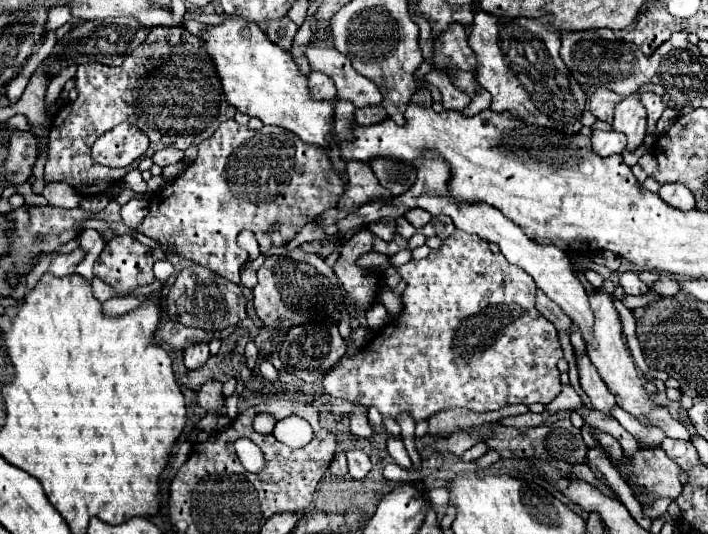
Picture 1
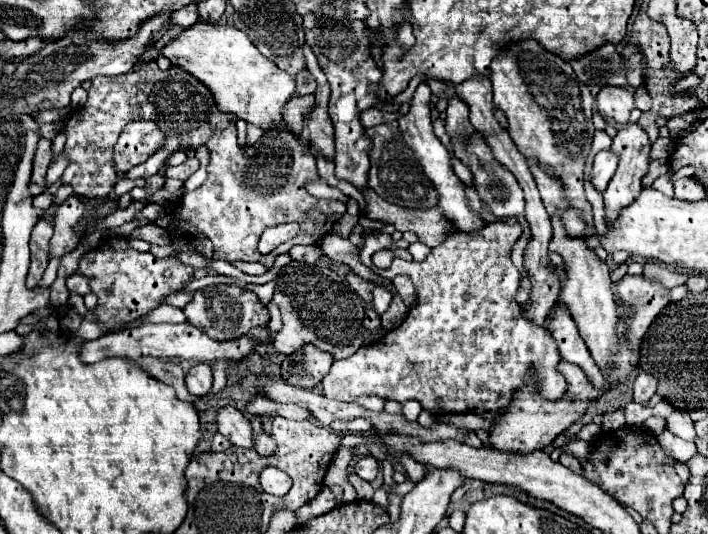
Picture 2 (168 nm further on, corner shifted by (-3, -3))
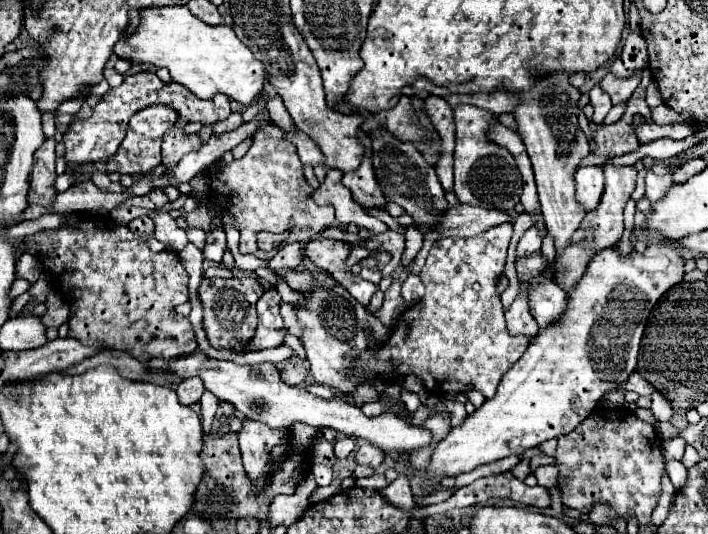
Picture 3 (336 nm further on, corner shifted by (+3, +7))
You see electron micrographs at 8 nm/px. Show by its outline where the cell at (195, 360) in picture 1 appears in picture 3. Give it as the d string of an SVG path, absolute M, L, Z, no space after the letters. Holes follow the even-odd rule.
M198 378L182 380L182 382L176 386L178 400L180 400L180 404L184 404L184 406L198 404L202 392L204 392L204 386L202 386L202 380L198 380Z

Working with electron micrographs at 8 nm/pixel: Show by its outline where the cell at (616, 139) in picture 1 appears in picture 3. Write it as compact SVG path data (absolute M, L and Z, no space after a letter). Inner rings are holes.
M586 166L576 172L576 196L578 204L586 208L586 212L598 206L598 200L604 190L604 172L596 166Z

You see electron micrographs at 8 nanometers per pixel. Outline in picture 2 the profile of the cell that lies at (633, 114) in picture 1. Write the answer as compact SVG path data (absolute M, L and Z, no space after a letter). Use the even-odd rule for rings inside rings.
M636 122L634 124L624 124L624 128L618 130L618 134L612 140L612 150L620 154L620 164L616 174L612 176L612 180L608 182L608 188L604 190L604 208L606 208L606 218L616 218L618 212L628 206L632 202L632 198L638 196L640 188L642 188L642 176L648 170L650 164L650 140L648 134L644 132L644 128L640 128Z

